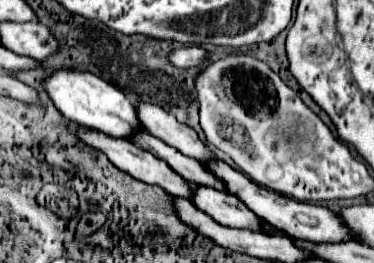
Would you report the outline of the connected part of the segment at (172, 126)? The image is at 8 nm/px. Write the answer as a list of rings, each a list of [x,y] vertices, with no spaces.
[[[134,102],[136,108],[136,116],[140,120],[140,124],[156,138],[164,140],[168,146],[174,146],[176,150],[180,150],[184,156],[192,156],[194,160],[208,160],[212,156],[212,152],[208,150],[208,146],[204,146],[198,138],[198,134],[186,126],[180,124],[172,114],[168,114],[164,108],[150,104],[150,102]]]

